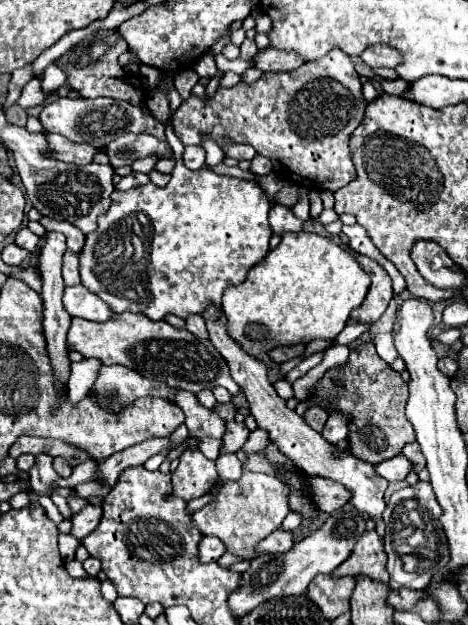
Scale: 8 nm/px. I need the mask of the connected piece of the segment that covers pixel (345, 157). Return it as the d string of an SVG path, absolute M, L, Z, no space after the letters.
M333 48L319 60L305 62L301 68L293 72L267 72L255 84L237 84L231 88L217 88L215 96L201 98L189 96L171 118L173 132L177 138L189 146L201 146L201 136L209 134L215 142L223 142L225 138L235 144L251 144L257 154L269 158L273 162L273 172L289 182L299 186L337 186L337 180L343 180L343 172L355 172L355 166L349 156L349 136L361 124L365 112L365 98L361 94L359 74L353 68L349 56Z

